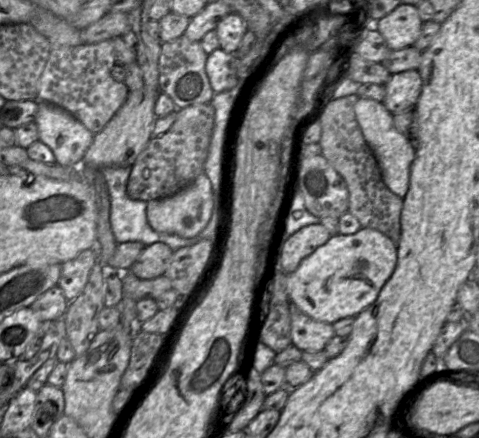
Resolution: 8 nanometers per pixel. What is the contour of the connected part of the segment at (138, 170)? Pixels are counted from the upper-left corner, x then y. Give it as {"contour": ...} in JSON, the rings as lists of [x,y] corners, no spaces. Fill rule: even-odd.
{"contour":[[[211,103],[178,109],[176,120],[162,136],[151,138],[131,166],[126,192],[133,200],[166,198],[189,186],[204,172],[204,163],[214,128],[215,109]]]}

